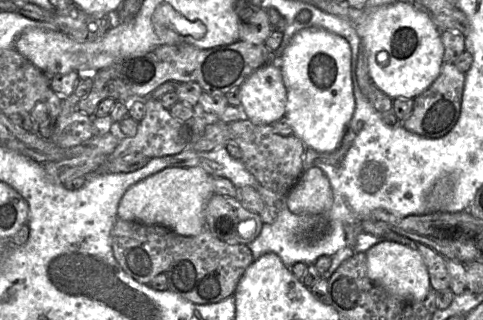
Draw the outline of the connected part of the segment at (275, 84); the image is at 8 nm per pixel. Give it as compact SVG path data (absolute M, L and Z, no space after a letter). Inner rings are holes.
M278 63L254 71L240 90L241 106L253 123L273 125L286 116L287 91Z

